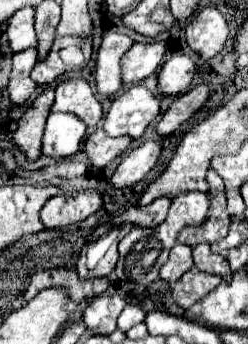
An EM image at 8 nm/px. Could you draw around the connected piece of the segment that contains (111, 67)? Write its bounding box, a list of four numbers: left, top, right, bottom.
[97,31,133,95]

